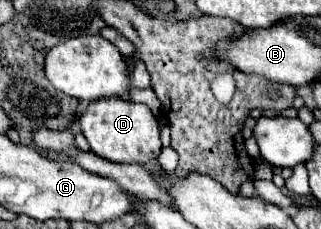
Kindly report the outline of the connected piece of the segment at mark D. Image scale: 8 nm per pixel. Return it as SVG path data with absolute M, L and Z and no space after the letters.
M100 99L88 103L86 111L80 115L80 129L90 143L90 151L102 159L114 163L138 163L146 165L158 159L162 151L158 121L146 105L138 105L126 99Z

